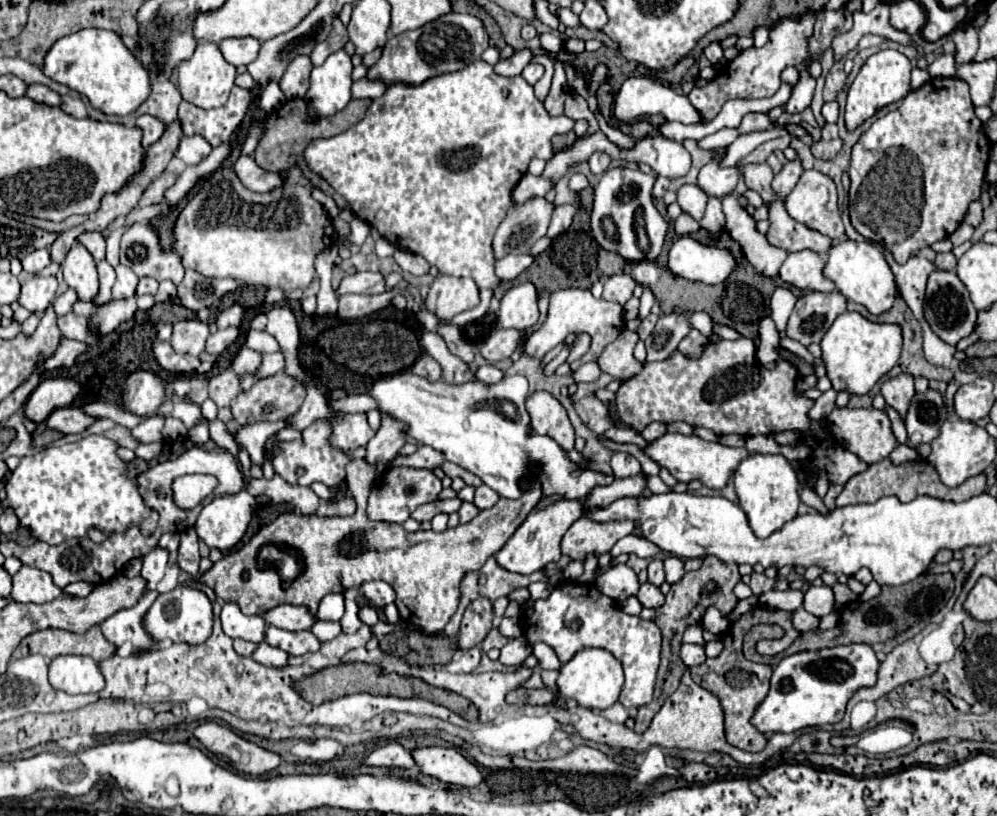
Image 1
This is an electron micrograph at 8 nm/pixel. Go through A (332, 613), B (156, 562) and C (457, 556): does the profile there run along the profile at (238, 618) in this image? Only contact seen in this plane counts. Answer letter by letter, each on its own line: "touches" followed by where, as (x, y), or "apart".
A: apart
B: apart
C: touches (242, 610)

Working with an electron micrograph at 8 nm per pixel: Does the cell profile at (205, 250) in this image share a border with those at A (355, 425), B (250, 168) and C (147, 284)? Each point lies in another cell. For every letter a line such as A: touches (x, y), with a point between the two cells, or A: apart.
A: apart
B: touches (251, 189)
C: apart

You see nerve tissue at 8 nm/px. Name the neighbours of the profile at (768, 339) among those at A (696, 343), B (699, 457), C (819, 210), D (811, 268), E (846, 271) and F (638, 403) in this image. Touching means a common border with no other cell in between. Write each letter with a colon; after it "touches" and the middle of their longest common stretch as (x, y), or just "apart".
A: apart
B: apart
C: apart
D: apart
E: apart
F: touches (756, 355)

